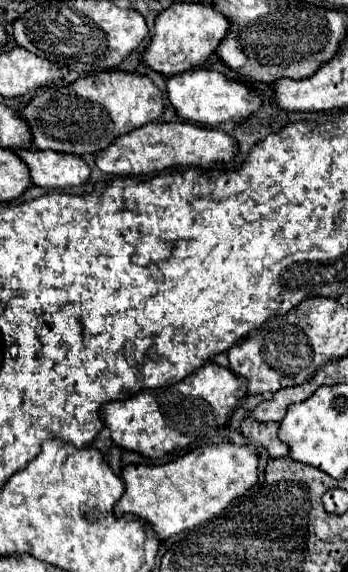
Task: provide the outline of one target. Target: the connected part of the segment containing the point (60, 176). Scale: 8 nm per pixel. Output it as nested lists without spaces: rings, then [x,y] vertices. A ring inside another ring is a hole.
[[[26,148],[16,154],[20,154],[20,160],[28,166],[32,184],[42,188],[80,186],[90,176],[90,168],[86,166],[86,162],[72,154],[34,148]]]

